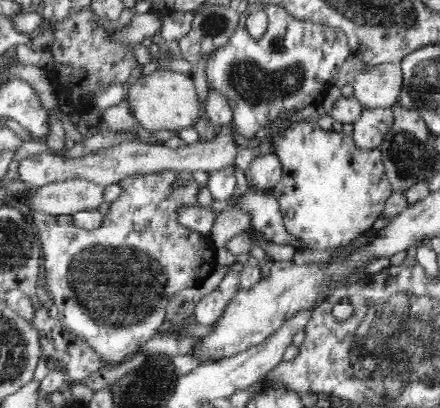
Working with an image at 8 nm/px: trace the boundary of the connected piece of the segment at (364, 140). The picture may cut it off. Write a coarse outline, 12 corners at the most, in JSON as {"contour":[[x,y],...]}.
{"contour":[[393,107],[364,109],[352,137],[375,148],[393,126]]}

